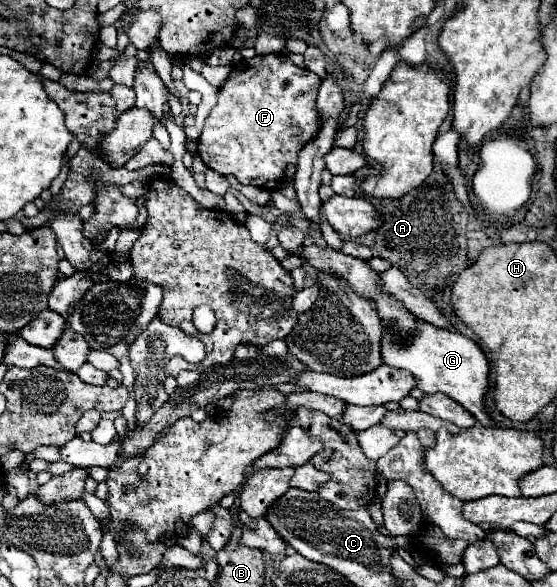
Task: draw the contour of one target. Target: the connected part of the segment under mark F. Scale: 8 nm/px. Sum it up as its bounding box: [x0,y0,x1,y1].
[198,55,318,189]

